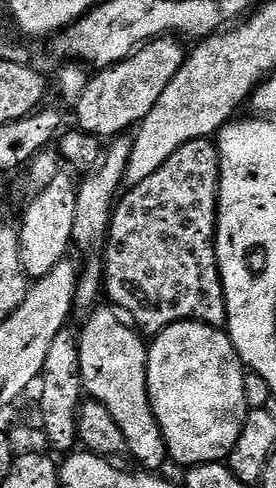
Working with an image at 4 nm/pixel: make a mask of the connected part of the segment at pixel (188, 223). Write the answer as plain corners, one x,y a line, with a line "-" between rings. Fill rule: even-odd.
210,139
185,142
161,170
149,174
145,182
128,187
118,197
107,231
103,287
105,296
112,300
108,301
116,309
124,308
140,333
154,338
169,325
180,324
183,320
198,320
214,328
226,325
227,303
215,257
215,214
218,211
219,149

